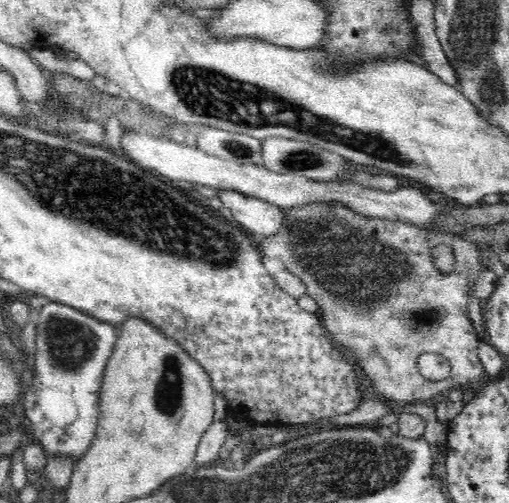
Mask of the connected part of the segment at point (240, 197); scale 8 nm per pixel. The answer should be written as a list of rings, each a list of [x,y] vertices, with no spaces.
[[[230,189],[218,190],[216,196],[231,210],[232,221],[245,232],[254,231],[262,237],[281,231],[285,217],[283,208]]]

